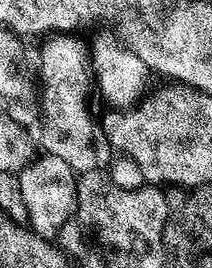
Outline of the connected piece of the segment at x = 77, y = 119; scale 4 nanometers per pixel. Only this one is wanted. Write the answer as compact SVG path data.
M55 33L47 37L46 43L42 46L42 55L38 62L42 67L38 74L42 77L40 82L40 123L42 127L38 130L38 138L42 141L41 149L52 156L60 156L60 160L65 160L75 172L85 172L88 170L102 170L105 162L112 155L110 140L106 136L106 131L101 125L94 123L94 118L90 115L90 90L92 94L92 71L89 63L89 49L87 43L79 42L73 33Z

